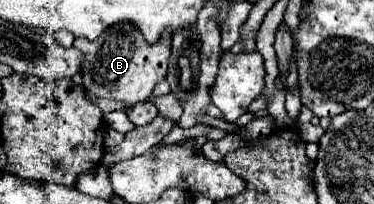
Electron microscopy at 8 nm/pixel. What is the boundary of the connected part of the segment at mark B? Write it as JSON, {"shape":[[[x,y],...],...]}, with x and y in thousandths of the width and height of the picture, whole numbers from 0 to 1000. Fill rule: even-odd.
{"shape":[[[318,108],[291,127],[259,196],[201,186],[201,225],[217,235],[233,284],[222,324],[222,412],[233,471],[291,471],[297,490],[361,520],[366,500],[388,500],[409,461],[409,431],[447,363],[447,294],[457,275],[457,157],[441,147],[414,216],[393,216],[361,118]]]}

